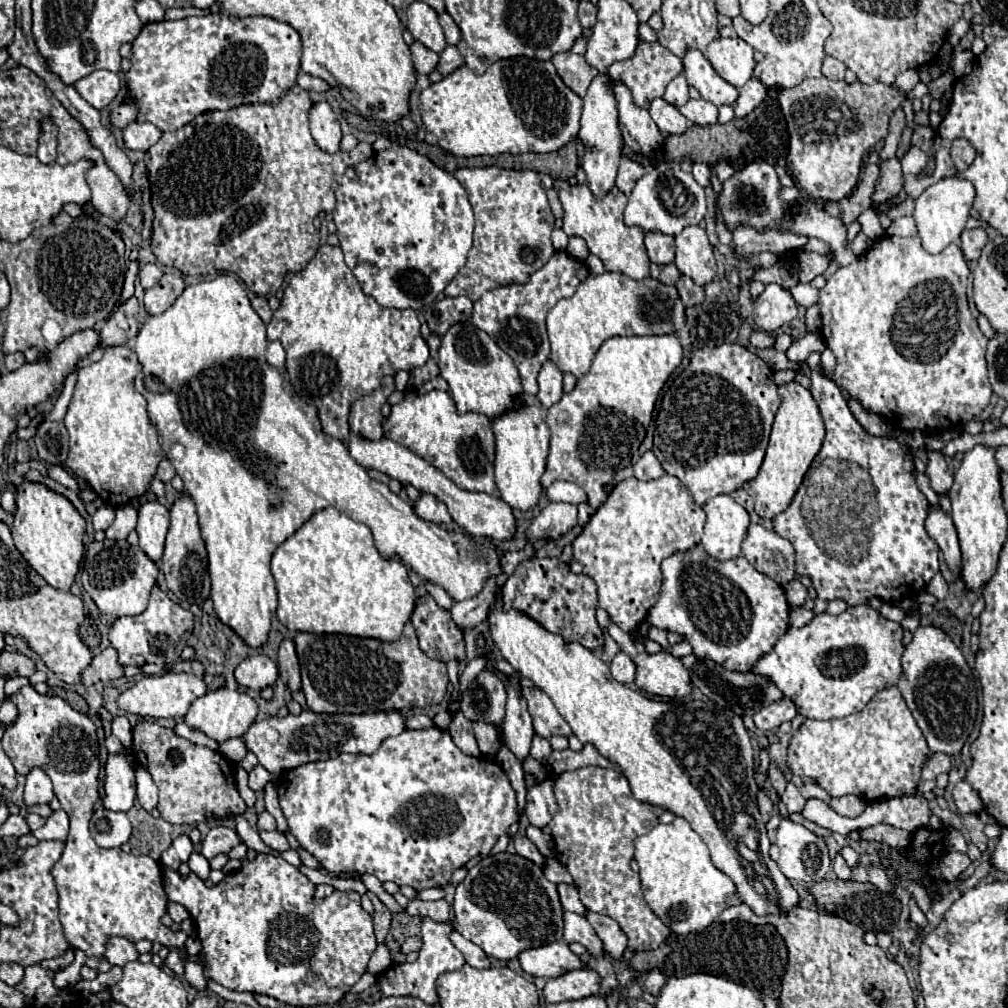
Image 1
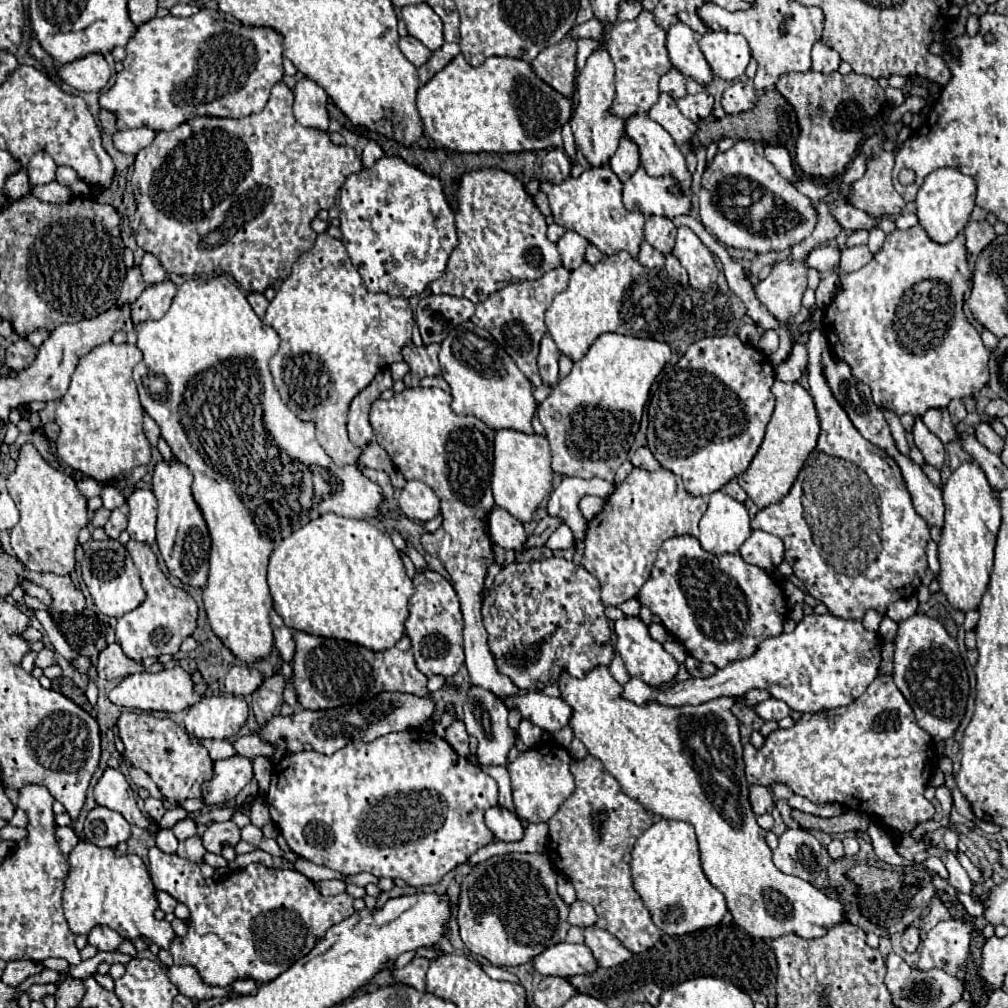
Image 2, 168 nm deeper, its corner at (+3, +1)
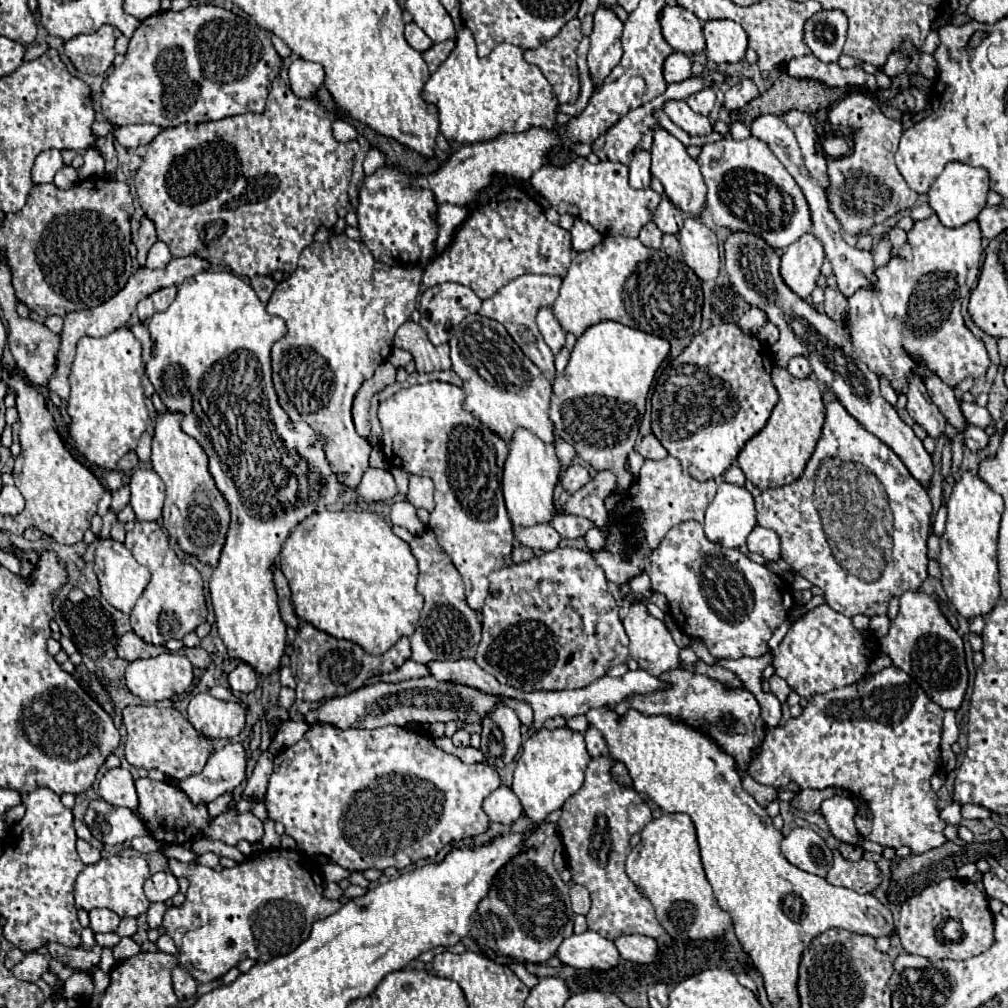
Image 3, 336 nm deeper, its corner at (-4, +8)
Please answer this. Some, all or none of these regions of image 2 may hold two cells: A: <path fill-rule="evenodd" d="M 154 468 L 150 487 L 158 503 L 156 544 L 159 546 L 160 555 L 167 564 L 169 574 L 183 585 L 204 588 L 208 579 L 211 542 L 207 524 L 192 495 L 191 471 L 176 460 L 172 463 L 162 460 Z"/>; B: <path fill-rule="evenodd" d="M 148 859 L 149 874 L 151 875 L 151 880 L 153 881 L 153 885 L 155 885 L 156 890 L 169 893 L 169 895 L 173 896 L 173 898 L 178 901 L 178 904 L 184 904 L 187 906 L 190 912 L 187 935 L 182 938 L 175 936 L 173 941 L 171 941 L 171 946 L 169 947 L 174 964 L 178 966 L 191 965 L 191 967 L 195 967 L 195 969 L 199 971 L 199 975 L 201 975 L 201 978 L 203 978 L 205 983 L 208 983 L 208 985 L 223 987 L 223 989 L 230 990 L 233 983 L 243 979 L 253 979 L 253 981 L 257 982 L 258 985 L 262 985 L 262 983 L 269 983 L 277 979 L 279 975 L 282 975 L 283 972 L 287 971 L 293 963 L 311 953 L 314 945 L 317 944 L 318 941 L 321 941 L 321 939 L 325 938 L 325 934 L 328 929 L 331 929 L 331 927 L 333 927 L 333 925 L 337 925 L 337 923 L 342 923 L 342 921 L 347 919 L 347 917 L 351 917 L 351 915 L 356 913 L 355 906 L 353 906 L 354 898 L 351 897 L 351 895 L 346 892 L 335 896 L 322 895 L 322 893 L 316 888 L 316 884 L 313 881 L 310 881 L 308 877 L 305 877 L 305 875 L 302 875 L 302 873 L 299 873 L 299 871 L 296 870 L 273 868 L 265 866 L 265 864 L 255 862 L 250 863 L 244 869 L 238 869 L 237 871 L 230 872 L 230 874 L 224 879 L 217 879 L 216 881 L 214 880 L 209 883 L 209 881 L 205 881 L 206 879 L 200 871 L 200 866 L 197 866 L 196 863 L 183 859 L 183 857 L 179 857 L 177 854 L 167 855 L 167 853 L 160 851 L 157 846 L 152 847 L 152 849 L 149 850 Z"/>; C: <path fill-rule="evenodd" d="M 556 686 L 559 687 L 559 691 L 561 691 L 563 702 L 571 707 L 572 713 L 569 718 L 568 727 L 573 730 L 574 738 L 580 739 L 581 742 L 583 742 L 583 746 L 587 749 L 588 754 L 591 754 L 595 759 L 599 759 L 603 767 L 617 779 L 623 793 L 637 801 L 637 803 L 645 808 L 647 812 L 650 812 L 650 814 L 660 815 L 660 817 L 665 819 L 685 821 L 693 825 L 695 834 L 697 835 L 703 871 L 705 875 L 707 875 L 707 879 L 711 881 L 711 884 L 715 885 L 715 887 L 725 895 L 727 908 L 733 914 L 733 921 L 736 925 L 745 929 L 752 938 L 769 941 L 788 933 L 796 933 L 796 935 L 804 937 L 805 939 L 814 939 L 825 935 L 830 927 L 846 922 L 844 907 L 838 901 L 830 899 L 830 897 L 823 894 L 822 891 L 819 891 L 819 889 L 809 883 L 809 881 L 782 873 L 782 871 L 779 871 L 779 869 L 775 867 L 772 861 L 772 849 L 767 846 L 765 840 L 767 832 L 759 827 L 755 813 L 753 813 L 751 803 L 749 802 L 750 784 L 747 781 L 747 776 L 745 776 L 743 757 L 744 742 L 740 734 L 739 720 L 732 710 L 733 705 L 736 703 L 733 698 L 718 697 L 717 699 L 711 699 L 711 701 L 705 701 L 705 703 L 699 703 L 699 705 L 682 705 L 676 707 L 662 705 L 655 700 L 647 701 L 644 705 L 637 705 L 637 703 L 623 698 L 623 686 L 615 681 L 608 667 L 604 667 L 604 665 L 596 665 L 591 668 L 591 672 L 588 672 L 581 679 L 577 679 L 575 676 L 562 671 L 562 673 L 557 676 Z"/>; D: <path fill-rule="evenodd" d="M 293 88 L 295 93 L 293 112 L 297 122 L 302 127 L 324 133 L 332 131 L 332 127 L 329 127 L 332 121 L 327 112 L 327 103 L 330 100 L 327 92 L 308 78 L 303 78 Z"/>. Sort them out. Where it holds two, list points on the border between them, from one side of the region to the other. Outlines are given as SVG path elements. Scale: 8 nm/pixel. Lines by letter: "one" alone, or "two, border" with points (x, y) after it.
A: one
B: one
C: one
D: one

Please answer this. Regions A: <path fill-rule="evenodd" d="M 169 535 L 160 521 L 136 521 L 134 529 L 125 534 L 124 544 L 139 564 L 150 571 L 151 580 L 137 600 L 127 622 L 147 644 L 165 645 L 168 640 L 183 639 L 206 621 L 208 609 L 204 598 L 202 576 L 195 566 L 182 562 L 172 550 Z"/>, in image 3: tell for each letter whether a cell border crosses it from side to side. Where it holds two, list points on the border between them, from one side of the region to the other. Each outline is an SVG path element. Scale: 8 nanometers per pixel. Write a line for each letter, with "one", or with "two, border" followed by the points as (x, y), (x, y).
A: one

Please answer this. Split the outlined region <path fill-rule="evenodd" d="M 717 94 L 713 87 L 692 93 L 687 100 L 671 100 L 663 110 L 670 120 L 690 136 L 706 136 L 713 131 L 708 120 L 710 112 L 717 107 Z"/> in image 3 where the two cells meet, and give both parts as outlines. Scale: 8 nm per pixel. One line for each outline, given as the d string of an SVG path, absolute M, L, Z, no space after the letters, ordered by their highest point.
M713 87L701 90L701 92L692 93L685 101L688 106L698 114L707 116L717 107L717 94Z
M671 100L664 104L663 110L670 120L685 130L690 136L706 136L713 131L707 116L698 114L688 106L685 100Z

